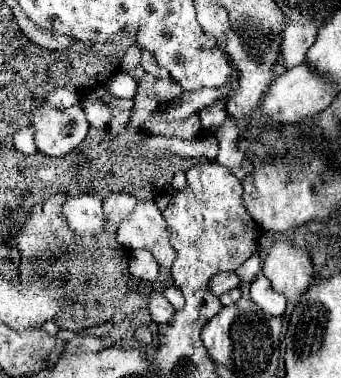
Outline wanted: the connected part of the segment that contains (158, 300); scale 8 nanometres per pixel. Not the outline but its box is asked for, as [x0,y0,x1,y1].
[148,292,174,324]

